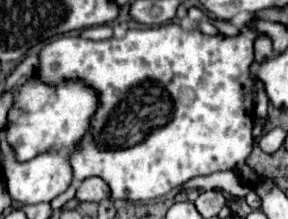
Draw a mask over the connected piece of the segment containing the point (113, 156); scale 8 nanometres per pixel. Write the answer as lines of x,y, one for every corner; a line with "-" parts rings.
166,24
166,26
158,26
158,28
146,28
146,30
128,30
124,38
108,38
108,40
86,40
80,36
68,36
68,38
60,38
54,40
50,44
46,44
40,52
40,76
44,80
48,80
50,84
62,84
64,80
70,78
80,78
88,84
92,84
98,92
100,92
100,108
92,120
92,132
88,132
88,136
84,136
84,144
80,144
80,148
76,148
76,152
72,152
70,156
70,164
74,174
74,184
80,184
82,180
90,178
90,176
98,176
102,178
110,190
112,190
112,198
118,200
152,200
158,196
168,194
170,190
182,186
186,180
202,176
202,174
212,174
212,172
220,172
220,170
232,170
236,164
244,164
246,158
252,152
252,108
254,108
254,96
252,96
252,74
250,74
250,66
254,62
254,40
260,38
264,34
260,34
256,28
252,28
250,24
244,24
240,34
236,36
224,36
224,34
216,34
216,36
206,36
198,30
184,30
180,24

